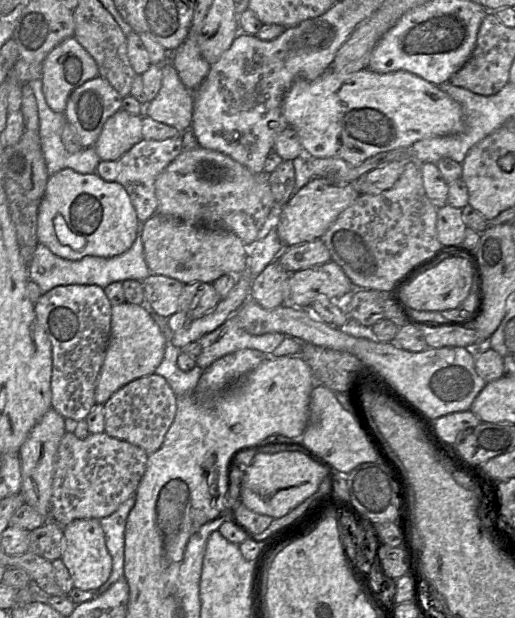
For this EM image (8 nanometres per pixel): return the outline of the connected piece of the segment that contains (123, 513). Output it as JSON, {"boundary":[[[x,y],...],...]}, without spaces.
{"boundary":[[[130,496],[114,513],[100,519],[106,548],[112,557],[112,571],[107,581],[96,590],[96,596],[103,594],[112,584],[124,577],[125,527],[135,501],[136,496]]]}

